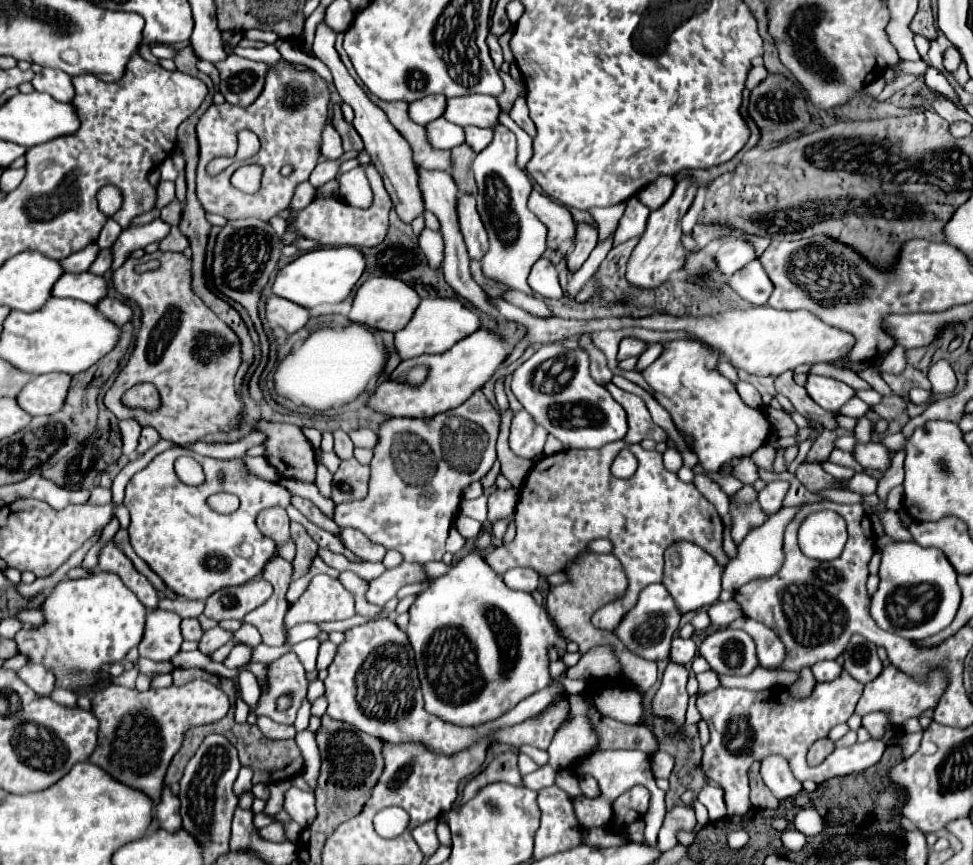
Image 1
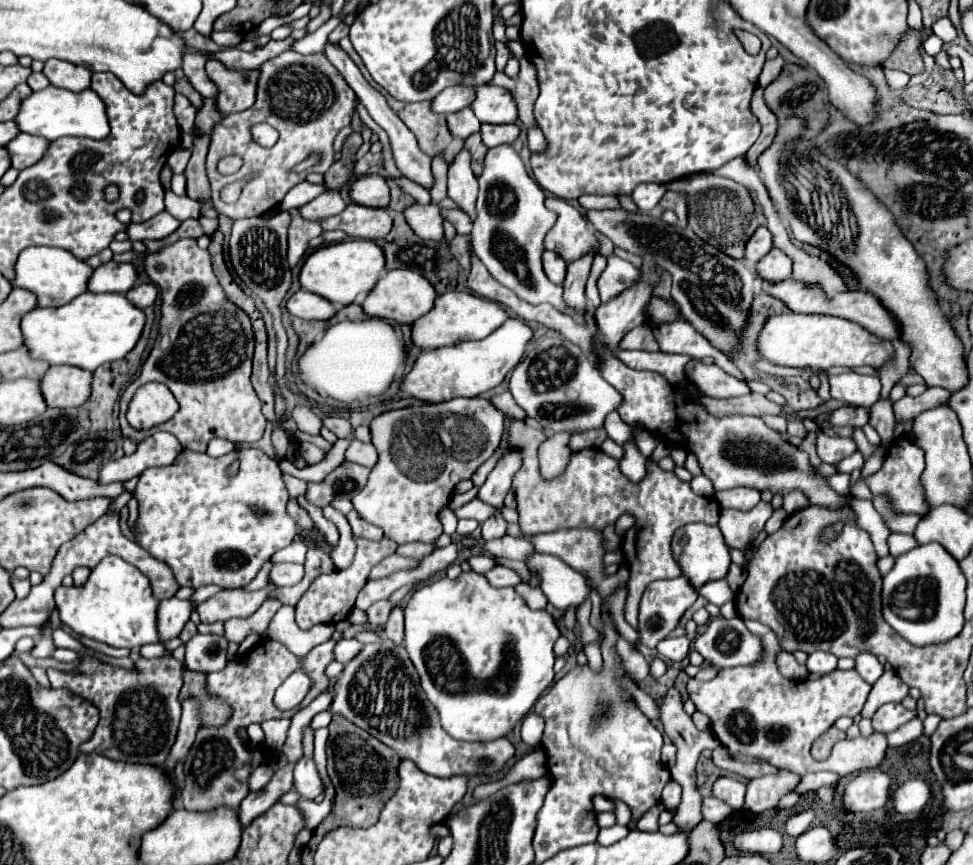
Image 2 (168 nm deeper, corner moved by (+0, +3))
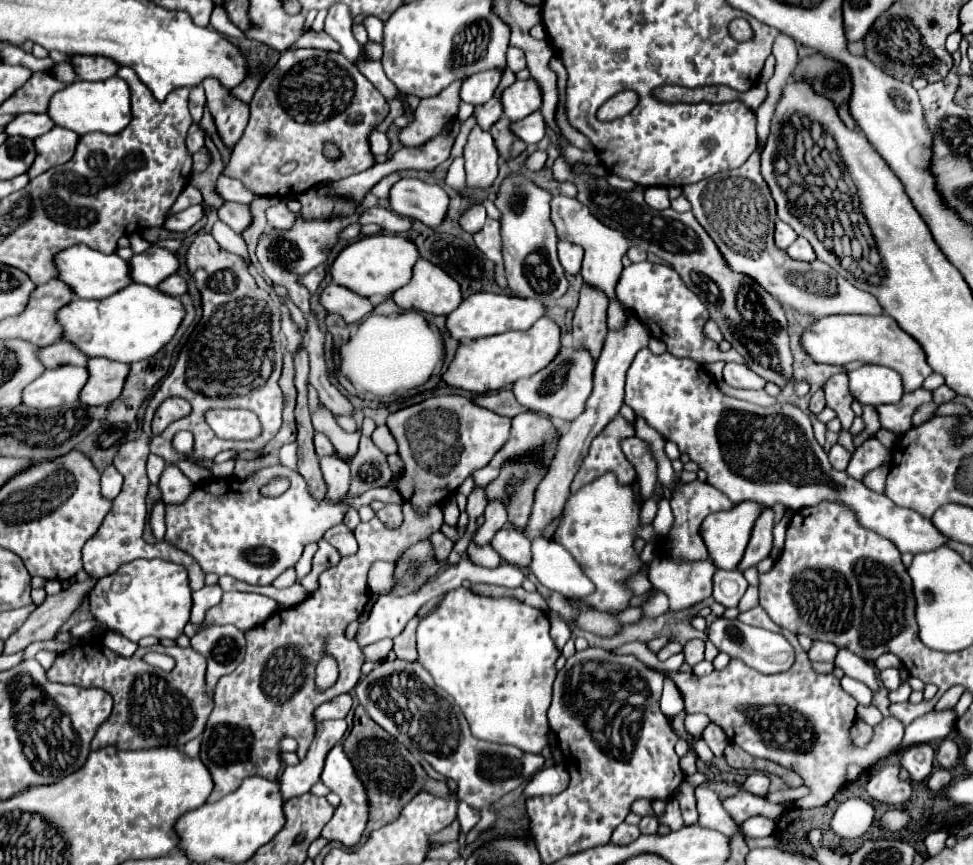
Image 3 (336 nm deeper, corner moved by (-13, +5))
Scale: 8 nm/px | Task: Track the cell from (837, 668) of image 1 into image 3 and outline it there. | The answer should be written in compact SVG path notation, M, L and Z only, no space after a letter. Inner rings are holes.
M813 642L813 648L809 650L809 660L815 662L835 662L839 648L835 648L833 644L827 642Z

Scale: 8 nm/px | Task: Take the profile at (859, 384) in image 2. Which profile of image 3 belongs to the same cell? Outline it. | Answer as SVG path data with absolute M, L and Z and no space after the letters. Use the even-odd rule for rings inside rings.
M865 364L857 370L847 372L849 374L849 390L851 396L861 402L863 406L871 404L895 404L903 396L903 384L901 376L887 368L887 366L875 366Z

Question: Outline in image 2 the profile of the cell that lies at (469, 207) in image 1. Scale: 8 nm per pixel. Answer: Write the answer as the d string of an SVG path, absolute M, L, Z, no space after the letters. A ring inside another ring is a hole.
M462 148L448 168L448 196L466 212L470 218L476 214L478 178L472 172L472 156Z

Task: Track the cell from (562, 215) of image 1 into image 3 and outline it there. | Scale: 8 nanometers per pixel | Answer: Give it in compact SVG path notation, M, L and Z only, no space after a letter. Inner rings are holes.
M555 196L551 200L551 220L557 228L557 238L567 240L573 244L579 244L585 250L583 256L583 266L581 266L581 276L587 284L603 290L609 298L615 298L615 284L619 280L619 274L623 270L621 258L627 252L627 242L625 236L613 228L607 228L601 224L585 204L579 204L577 198L567 198L567 196Z

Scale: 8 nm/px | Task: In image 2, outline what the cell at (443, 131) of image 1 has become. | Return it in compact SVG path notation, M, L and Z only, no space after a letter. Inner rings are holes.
M466 108L460 112L448 114L448 126L450 126L452 136L460 136L466 140L470 134L480 130L480 120L474 116L474 112L470 108Z

